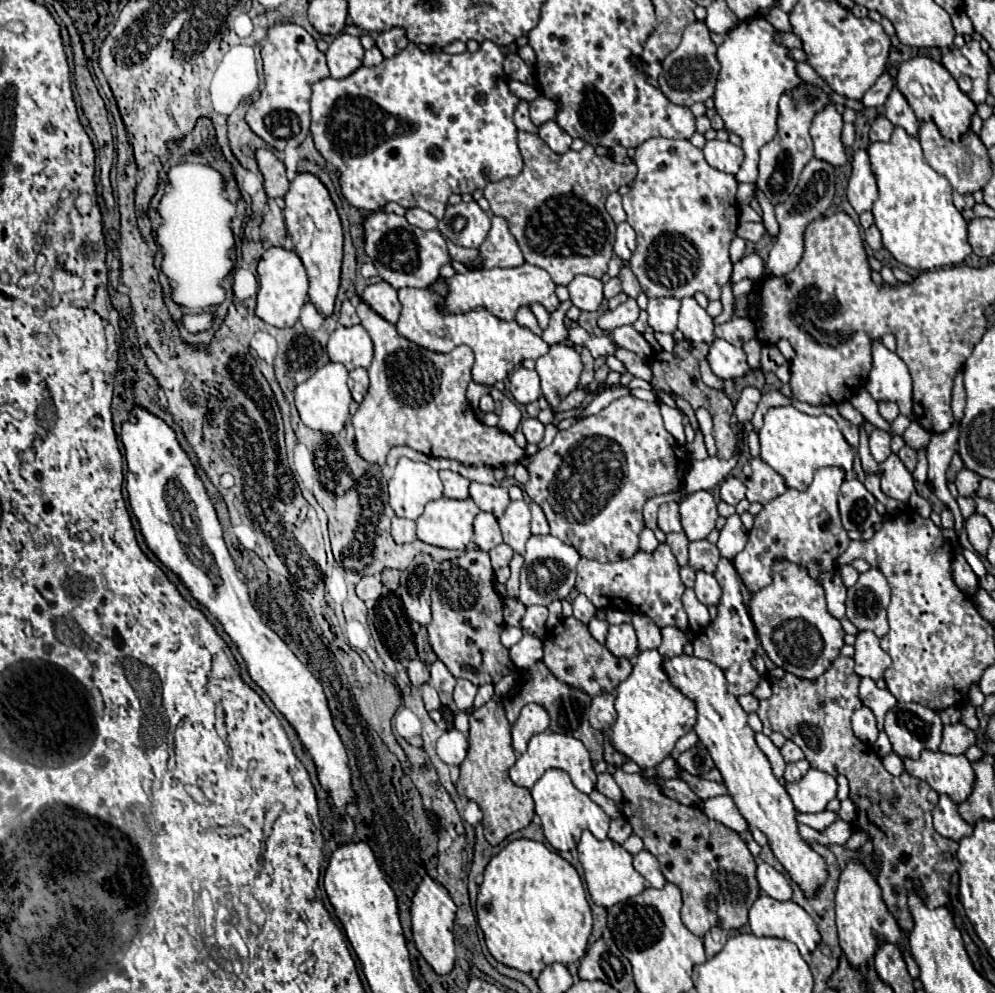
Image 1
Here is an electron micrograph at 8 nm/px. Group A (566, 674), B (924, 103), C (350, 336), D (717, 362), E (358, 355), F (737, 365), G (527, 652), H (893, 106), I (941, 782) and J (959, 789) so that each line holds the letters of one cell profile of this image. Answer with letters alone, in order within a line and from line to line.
A
B
C E
D F
G
H
I J

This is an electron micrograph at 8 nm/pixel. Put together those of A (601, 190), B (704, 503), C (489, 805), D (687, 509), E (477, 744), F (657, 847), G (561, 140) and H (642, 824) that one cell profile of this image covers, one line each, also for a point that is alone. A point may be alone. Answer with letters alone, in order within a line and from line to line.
A
B D
C E
F H
G

